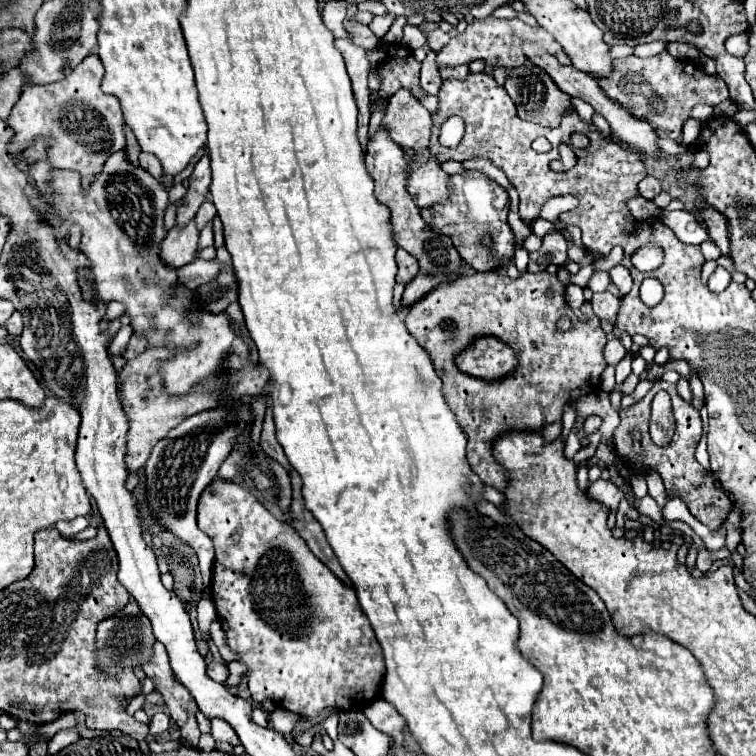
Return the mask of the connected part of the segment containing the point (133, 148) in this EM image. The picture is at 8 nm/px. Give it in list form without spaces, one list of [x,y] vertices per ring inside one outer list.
[[[126,127],[126,153],[128,153],[128,157],[130,157],[130,161],[134,161],[134,163],[138,163],[138,155],[140,155],[140,147],[138,147],[138,143],[136,143],[136,139],[134,139],[134,133]]]

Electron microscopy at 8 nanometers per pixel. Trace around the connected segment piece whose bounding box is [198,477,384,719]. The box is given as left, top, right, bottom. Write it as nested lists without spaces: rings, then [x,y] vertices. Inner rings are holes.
[[[216,477],[214,483],[202,493],[202,499],[198,501],[198,527],[214,541],[216,559],[214,559],[214,571],[212,571],[212,583],[210,583],[212,601],[216,605],[216,613],[226,633],[228,647],[238,655],[238,661],[246,665],[244,677],[248,681],[252,701],[262,703],[264,699],[270,699],[280,709],[288,709],[306,719],[316,719],[324,709],[332,709],[332,707],[336,707],[338,711],[364,709],[366,705],[370,705],[374,699],[380,697],[380,685],[384,677],[384,659],[382,659],[378,641],[374,639],[374,633],[370,631],[370,623],[366,623],[366,617],[362,615],[362,609],[358,607],[354,589],[342,583],[320,559],[316,559],[314,553],[308,549],[306,541],[288,523],[278,521],[250,491],[246,491],[246,487],[238,487],[238,483],[234,481],[222,481]]]

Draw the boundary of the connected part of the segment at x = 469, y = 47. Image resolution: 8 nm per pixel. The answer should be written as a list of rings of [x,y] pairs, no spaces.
[[[488,17],[488,19],[474,19],[464,33],[452,37],[438,53],[436,53],[436,65],[438,67],[458,67],[458,65],[470,65],[476,59],[482,59],[486,65],[490,67],[506,67],[506,69],[514,69],[520,67],[528,61],[528,57],[524,55],[522,47],[524,43],[540,43],[550,55],[554,55],[562,65],[570,65],[570,59],[564,55],[562,47],[558,47],[558,43],[554,41],[554,37],[542,29],[542,27],[530,27],[526,23],[522,23],[520,19],[496,19],[496,17]]]

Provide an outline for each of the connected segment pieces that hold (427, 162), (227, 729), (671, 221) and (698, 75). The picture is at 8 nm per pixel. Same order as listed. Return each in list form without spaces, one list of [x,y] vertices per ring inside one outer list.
[[[424,151],[420,159],[414,157],[412,161],[412,173],[406,189],[410,189],[416,205],[420,209],[426,209],[450,199],[452,187],[448,185],[448,179],[450,175],[434,159],[430,159],[428,151]]]
[[[214,719],[212,721],[212,737],[214,737],[214,741],[226,741],[232,747],[238,745],[238,737],[234,735],[234,729],[222,719]]]
[[[664,211],[662,213],[662,223],[666,223],[674,233],[676,237],[682,241],[682,243],[688,243],[688,245],[700,245],[702,241],[708,239],[708,233],[706,229],[696,221],[696,217],[690,213],[690,211]]]
[[[662,51],[656,57],[636,57],[630,55],[626,59],[614,61],[614,75],[610,79],[598,81],[600,87],[610,95],[612,99],[618,99],[632,115],[638,115],[640,119],[646,119],[658,137],[678,141],[682,135],[682,125],[690,117],[690,111],[698,103],[706,103],[716,107],[718,103],[728,99],[726,83],[720,77],[712,77],[702,71],[698,63],[682,61],[672,57],[668,51]]]

